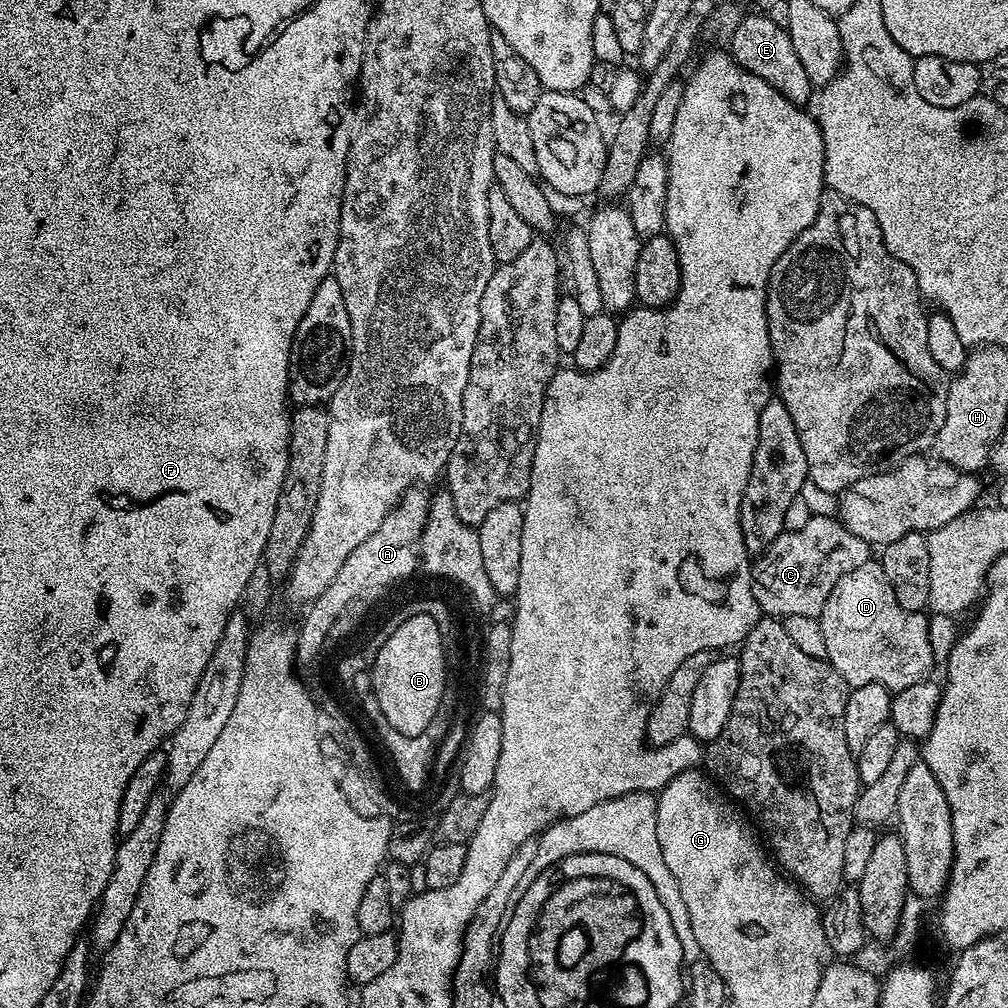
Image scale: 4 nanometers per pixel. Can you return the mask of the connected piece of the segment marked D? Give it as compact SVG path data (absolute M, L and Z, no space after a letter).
M869 560L863 563L858 570L852 570L850 574L843 575L838 580L838 584L834 586L834 590L830 590L830 598L826 598L826 606L820 611L818 617L822 626L822 633L826 644L826 659L834 670L838 670L838 674L848 684L849 689L858 686L870 686L871 684L881 684L889 693L895 694L905 690L908 686L929 679L930 671L934 668L932 661L932 652L930 646L930 634L928 633L928 619L924 612L911 612L910 610L902 610L902 606L898 606L898 602L894 598L894 590L890 590L888 579L885 571L882 570L879 561Z

